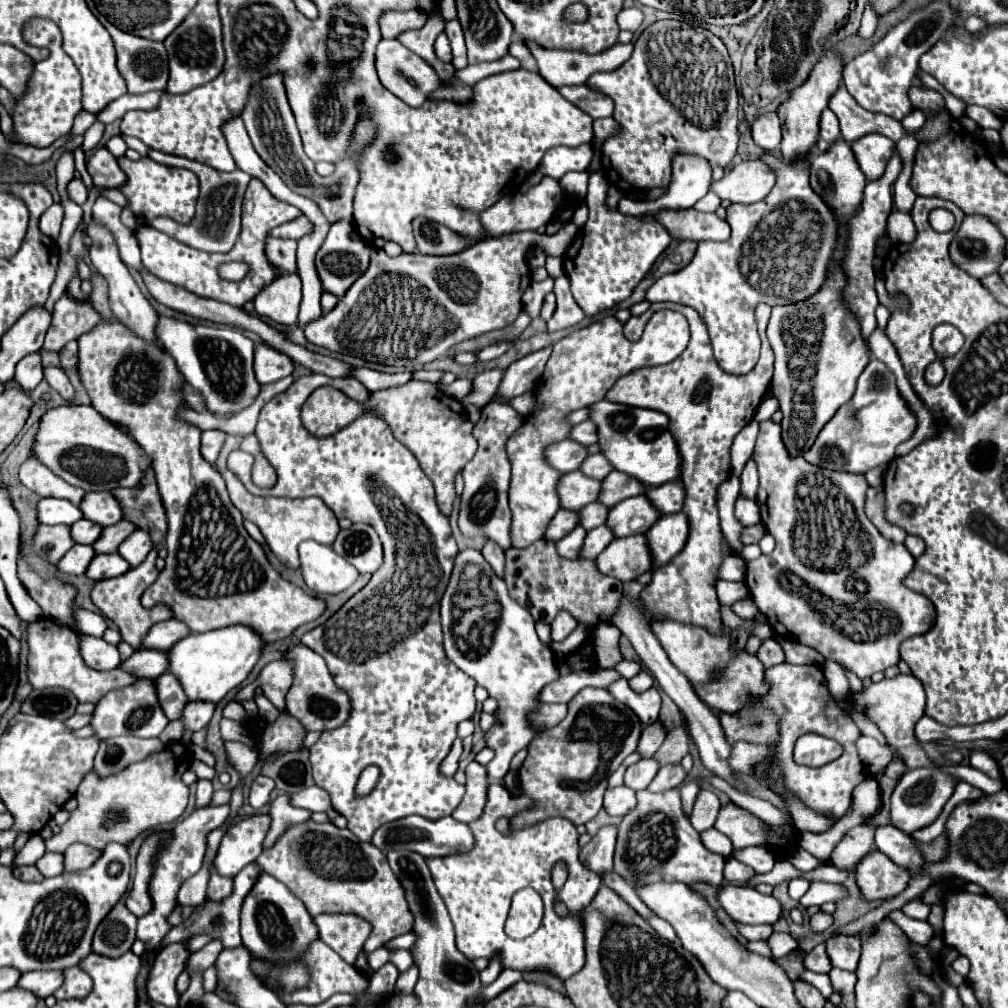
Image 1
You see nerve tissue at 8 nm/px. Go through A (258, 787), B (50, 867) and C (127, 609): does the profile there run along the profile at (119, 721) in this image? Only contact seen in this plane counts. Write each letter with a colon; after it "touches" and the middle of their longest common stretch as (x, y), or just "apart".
A: apart
B: apart
C: apart

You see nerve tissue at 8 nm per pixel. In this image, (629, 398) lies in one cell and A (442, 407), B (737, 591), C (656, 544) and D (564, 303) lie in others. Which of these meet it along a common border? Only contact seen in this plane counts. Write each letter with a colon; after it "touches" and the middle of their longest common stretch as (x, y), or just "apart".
A: apart
B: touches (717, 594)
C: touches (684, 544)
D: apart

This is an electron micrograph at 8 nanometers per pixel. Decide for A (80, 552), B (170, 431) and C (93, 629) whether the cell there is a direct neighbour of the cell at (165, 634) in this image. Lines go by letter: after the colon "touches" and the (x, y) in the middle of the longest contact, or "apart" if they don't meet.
A: apart
B: touches (183, 622)
C: apart

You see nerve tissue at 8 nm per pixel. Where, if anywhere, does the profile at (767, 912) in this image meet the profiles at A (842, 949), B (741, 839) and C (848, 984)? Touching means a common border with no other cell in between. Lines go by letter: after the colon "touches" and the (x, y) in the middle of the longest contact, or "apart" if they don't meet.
A: apart
B: apart
C: apart

